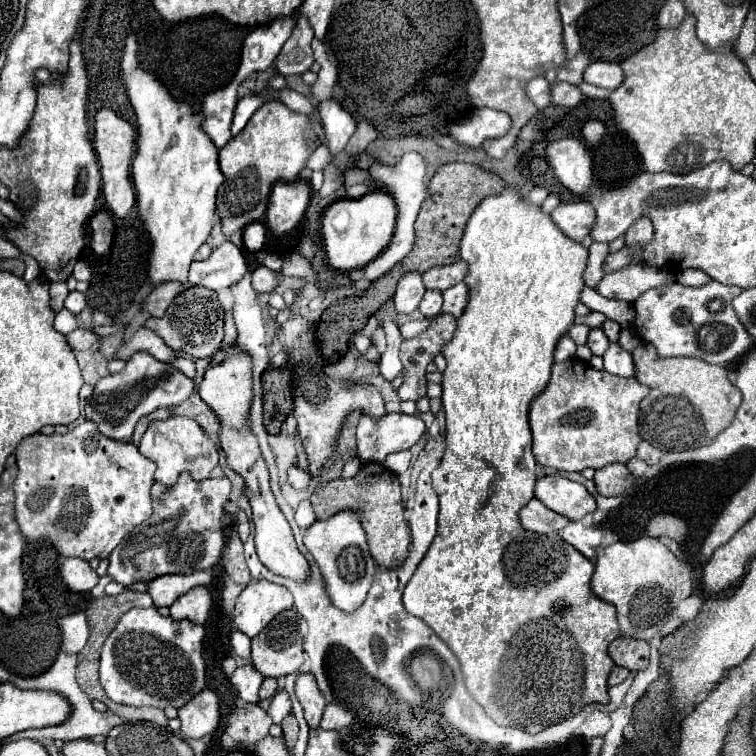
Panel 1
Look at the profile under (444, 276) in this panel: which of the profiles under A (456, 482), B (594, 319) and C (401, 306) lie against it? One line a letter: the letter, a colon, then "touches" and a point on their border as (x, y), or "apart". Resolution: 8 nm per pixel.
A: touches (467, 267)
B: apart
C: touches (423, 282)

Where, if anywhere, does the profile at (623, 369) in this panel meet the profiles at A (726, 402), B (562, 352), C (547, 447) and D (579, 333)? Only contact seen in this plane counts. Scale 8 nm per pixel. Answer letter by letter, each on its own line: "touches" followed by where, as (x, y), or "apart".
A: touches (634, 364)
B: apart
C: touches (618, 375)
D: apart

